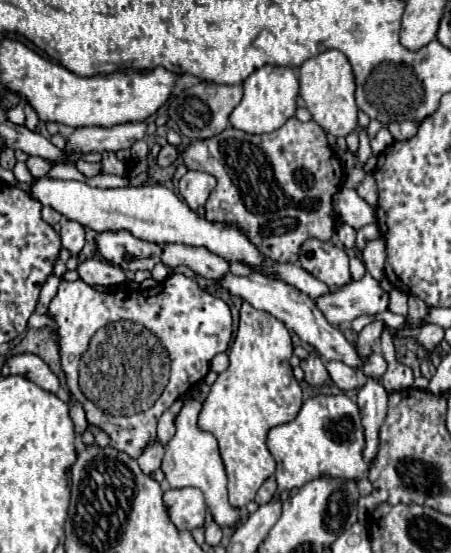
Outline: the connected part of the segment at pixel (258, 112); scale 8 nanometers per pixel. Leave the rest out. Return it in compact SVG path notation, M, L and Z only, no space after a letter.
M264 65L256 69L246 81L244 81L244 97L240 105L230 113L230 125L246 131L246 133L270 133L280 129L296 111L296 97L298 97L298 77L294 69L290 67L276 67L276 65Z

